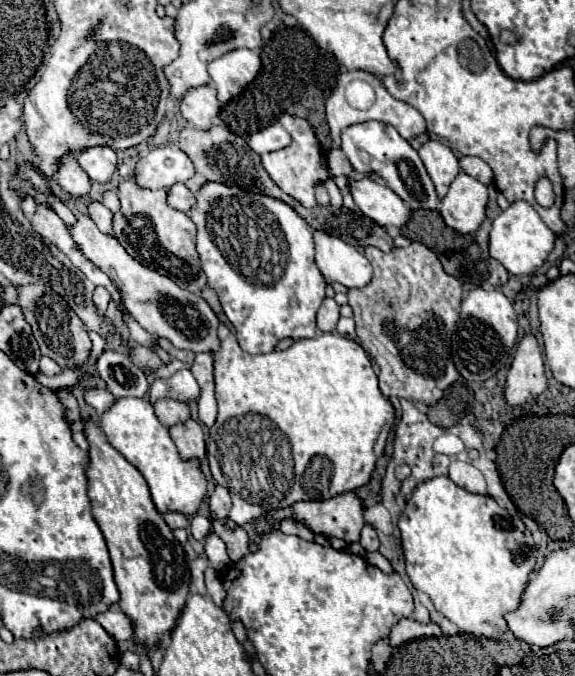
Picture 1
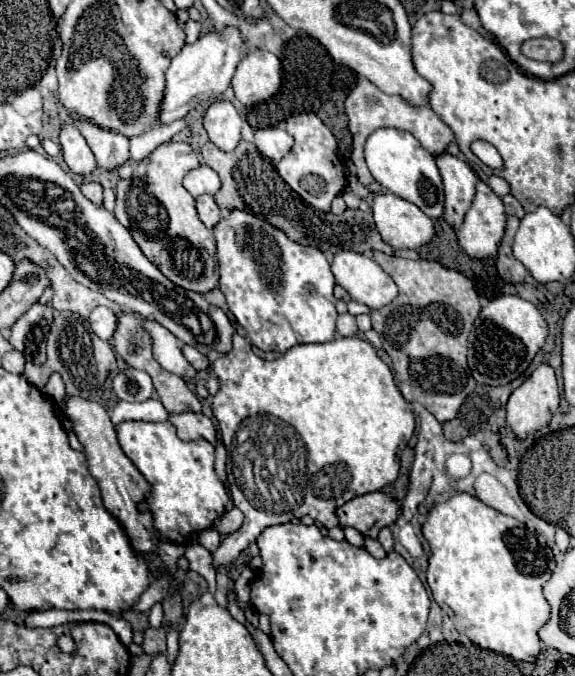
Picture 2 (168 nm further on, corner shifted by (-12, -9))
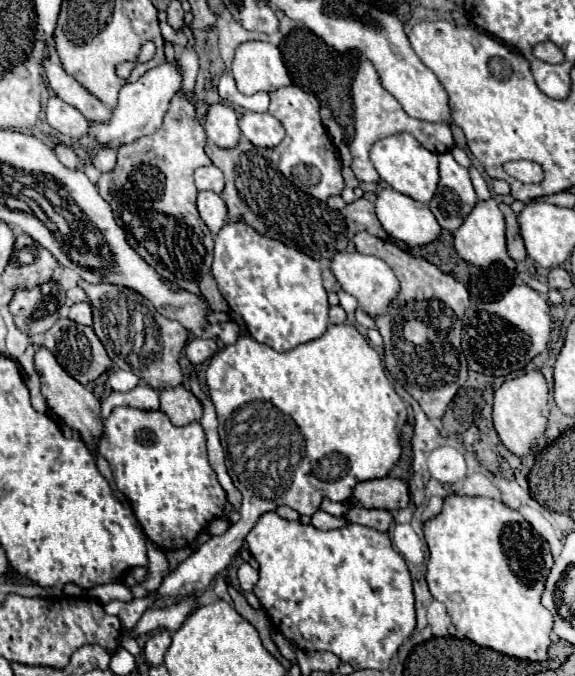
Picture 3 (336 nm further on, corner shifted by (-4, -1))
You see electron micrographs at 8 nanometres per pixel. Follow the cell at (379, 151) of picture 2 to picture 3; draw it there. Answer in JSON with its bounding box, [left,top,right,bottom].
[370,133,438,203]

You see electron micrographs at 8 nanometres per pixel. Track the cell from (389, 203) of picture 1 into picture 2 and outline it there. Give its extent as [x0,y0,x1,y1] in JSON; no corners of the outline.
[372,193,434,249]

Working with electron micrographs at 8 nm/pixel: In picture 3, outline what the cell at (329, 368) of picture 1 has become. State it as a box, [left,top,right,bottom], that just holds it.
[104,325,406,629]

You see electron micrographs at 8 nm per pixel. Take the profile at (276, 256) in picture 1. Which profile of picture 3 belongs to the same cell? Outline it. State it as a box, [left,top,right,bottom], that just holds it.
[212,223,328,351]

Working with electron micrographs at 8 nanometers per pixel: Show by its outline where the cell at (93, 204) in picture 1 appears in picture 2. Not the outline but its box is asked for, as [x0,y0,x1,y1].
[82,181,102,207]

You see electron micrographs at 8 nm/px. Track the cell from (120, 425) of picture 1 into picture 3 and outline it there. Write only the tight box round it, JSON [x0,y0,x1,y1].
[98,407,226,551]

